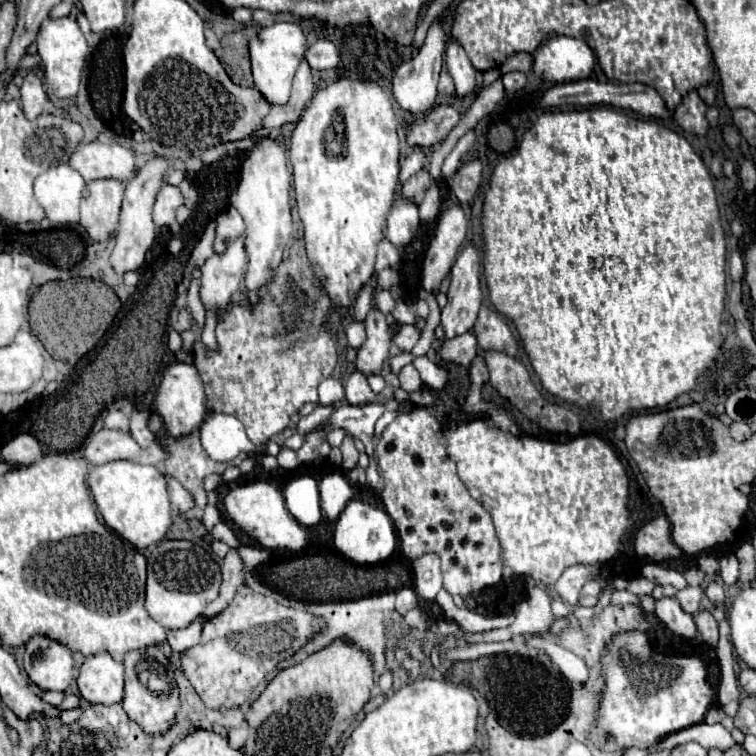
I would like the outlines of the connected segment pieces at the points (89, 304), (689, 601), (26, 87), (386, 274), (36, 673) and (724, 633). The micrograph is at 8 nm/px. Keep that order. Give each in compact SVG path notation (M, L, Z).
M68 279L66 283L50 281L42 285L38 293L32 295L30 327L32 333L44 345L44 349L54 359L76 365L80 357L84 357L90 349L94 349L94 345L106 333L118 309L120 309L120 299L102 281L94 281L94 279Z
M684 589L684 591L678 591L676 599L678 603L682 605L684 611L690 611L690 613L696 613L698 611L698 603L700 603L700 597L702 597L702 589Z
M28 71L28 75L24 77L24 83L20 87L20 103L22 103L22 109L24 109L24 115L26 119L34 121L42 109L44 109L44 103L46 103L46 91L42 87L42 79L34 73L34 71Z
M382 269L376 273L376 283L378 283L378 289L384 289L384 287L390 287L390 285L396 285L400 279L398 279L398 273L394 273L392 269Z
M34 635L28 639L22 665L30 681L44 691L66 691L74 683L76 661L72 651L46 635Z
M726 619L720 621L720 641L716 647L718 663L720 663L720 687L718 687L718 701L728 717L736 715L740 705L740 691L734 673L734 657L732 657L732 643L730 643L730 625Z

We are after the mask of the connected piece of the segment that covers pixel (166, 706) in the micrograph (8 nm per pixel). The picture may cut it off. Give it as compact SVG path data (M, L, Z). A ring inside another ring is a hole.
M146 647L146 649L140 649L140 651L130 651L126 655L126 659L124 659L124 665L126 665L126 697L124 697L122 705L124 705L124 711L128 713L128 717L132 721L136 721L142 727L144 733L162 735L162 733L170 731L172 725L176 723L176 713L180 709L178 693L176 693L176 689L172 689L170 693L152 693L144 683L140 683L140 679L136 675L136 665L140 661L148 661L148 659L154 659L160 665L168 665L168 659L166 659L166 655L162 653L160 647Z

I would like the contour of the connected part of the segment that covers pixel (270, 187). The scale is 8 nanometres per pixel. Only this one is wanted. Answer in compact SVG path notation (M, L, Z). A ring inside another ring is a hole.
M262 139L260 145L244 155L240 189L232 193L230 201L246 223L244 243L248 253L248 267L244 277L244 289L248 293L256 293L262 285L272 281L272 275L284 257L284 249L292 241L290 179L292 175L286 167L286 149L278 141Z

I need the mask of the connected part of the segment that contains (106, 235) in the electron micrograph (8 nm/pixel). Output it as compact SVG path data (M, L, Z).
M114 179L90 181L80 203L80 225L94 241L108 241L116 231L124 185Z

